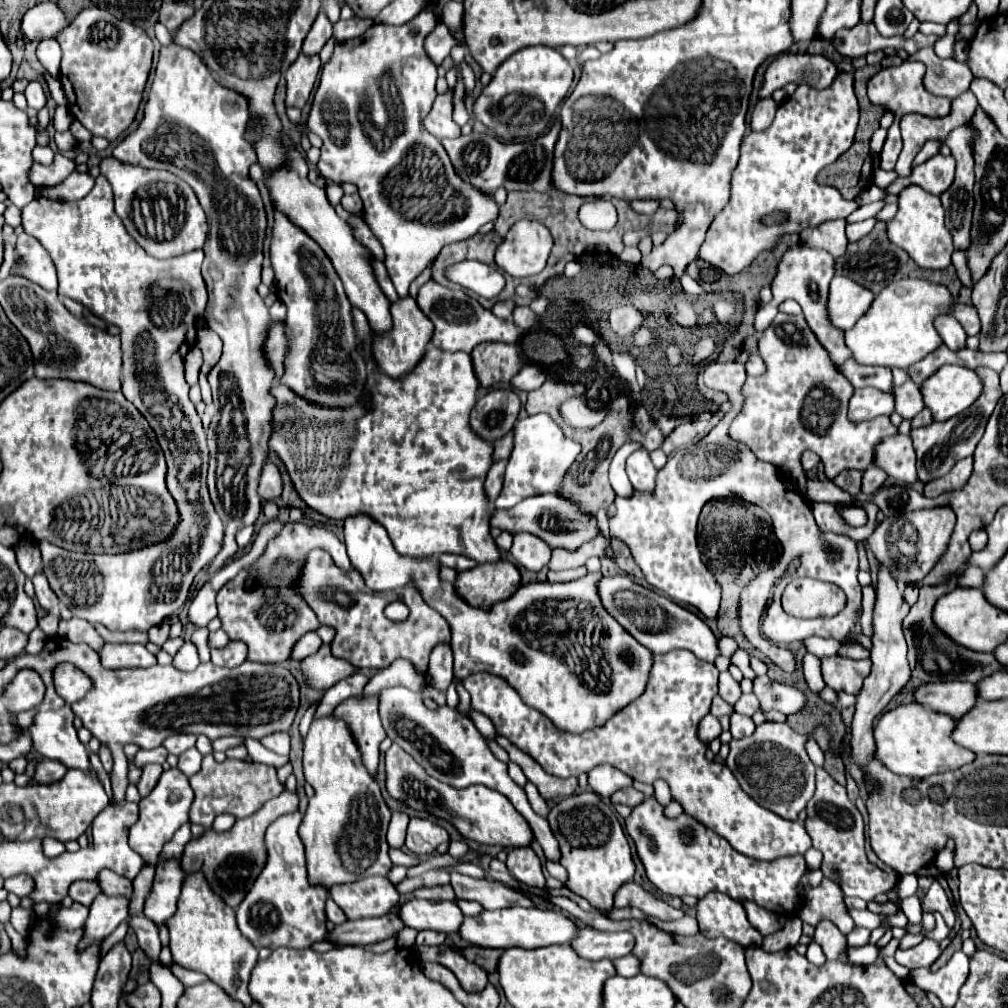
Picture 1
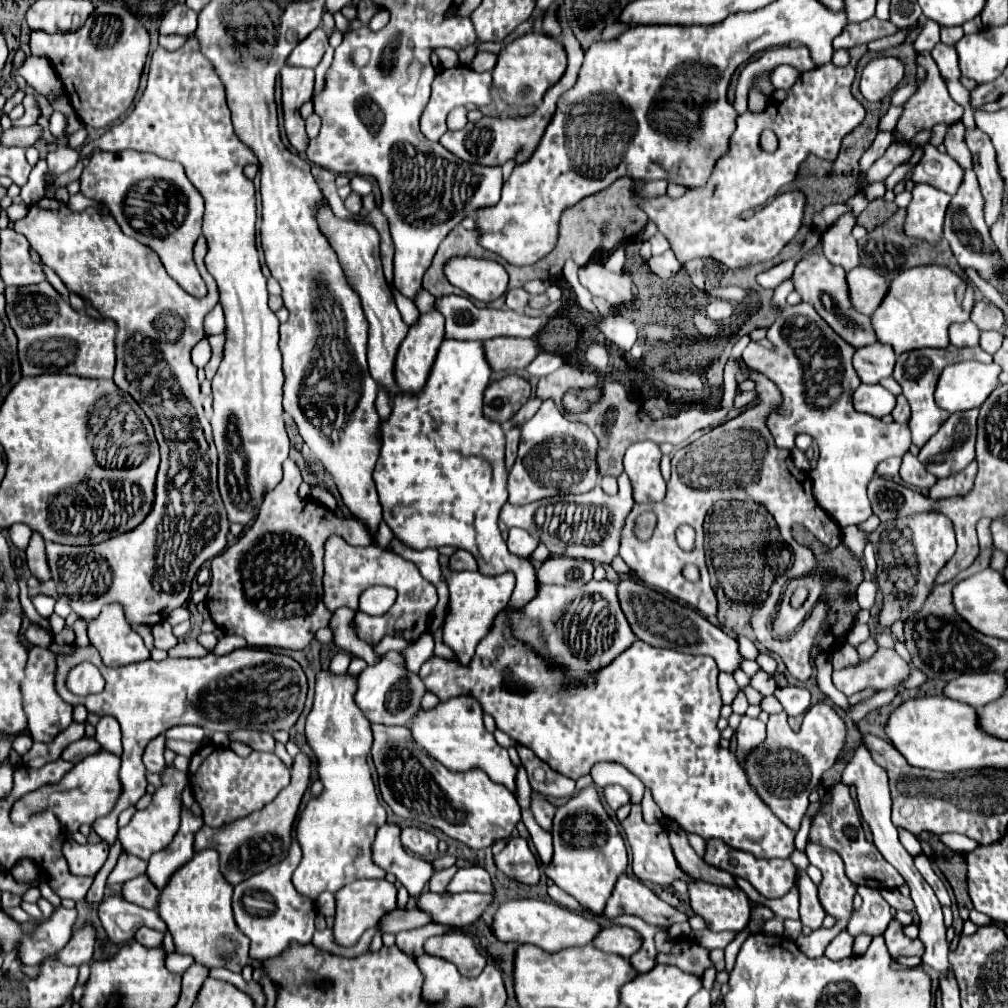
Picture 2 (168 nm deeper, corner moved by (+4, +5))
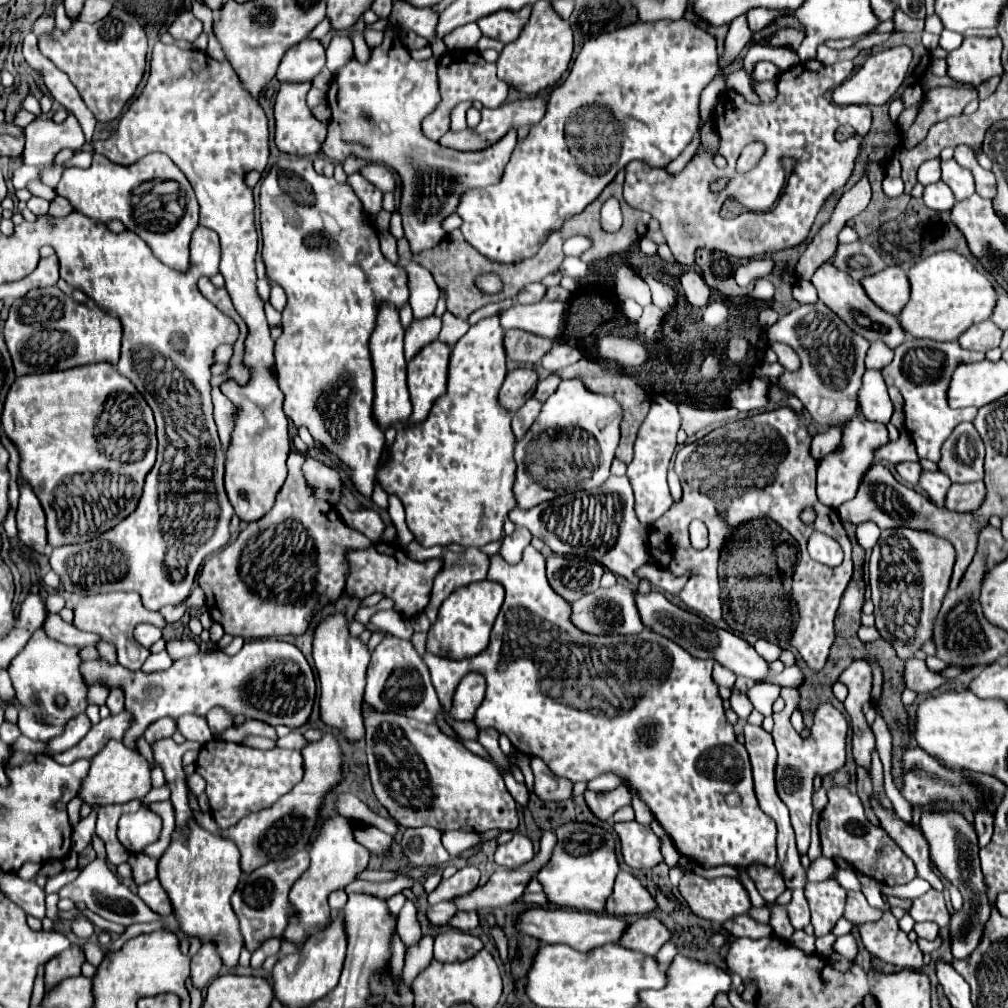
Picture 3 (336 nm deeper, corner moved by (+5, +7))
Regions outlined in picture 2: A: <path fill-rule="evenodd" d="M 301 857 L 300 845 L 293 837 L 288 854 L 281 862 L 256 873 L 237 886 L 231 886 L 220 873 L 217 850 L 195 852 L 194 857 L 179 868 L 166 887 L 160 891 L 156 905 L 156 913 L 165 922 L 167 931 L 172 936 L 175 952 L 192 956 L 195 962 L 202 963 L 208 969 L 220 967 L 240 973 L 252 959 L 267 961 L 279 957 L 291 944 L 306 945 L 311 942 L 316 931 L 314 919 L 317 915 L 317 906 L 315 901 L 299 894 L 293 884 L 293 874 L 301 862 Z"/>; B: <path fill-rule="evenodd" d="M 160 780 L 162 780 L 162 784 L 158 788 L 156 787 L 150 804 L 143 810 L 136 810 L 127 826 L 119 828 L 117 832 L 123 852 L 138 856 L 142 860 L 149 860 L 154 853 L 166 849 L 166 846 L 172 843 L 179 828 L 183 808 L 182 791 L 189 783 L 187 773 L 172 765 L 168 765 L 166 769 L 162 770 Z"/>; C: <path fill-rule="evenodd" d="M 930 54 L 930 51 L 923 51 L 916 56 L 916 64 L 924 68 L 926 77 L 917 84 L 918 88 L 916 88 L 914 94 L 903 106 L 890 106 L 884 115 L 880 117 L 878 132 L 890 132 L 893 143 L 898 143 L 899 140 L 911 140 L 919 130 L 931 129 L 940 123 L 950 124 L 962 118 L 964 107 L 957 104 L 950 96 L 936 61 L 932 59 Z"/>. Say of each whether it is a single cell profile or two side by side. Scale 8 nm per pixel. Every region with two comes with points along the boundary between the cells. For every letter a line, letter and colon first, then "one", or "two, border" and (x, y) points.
A: two, border (233, 886), (230, 904), (233, 920), (249, 939), (248, 953), (251, 959)
B: one
C: two, border (903, 106), (896, 120), (891, 133)

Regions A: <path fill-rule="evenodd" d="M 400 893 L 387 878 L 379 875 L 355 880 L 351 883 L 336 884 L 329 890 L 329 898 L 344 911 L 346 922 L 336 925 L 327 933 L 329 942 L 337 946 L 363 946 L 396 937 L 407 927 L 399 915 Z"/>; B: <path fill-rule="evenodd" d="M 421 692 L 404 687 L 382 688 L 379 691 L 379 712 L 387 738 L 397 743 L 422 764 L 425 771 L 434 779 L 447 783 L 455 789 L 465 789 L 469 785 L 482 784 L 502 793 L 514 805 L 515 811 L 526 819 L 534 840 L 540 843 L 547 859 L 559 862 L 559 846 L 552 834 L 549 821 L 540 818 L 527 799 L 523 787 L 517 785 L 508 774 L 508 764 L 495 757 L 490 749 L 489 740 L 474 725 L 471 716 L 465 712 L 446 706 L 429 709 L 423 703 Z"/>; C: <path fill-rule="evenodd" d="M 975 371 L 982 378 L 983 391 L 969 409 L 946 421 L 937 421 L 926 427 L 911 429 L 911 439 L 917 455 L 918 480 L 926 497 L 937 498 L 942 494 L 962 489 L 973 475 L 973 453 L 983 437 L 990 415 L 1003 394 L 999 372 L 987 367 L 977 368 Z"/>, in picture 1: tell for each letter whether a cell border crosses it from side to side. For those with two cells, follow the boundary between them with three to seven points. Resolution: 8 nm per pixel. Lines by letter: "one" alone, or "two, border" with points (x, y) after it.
A: two, border (397, 907), (385, 914), (347, 920)
B: one
C: two, border (972, 456), (961, 458), (948, 473), (921, 485)

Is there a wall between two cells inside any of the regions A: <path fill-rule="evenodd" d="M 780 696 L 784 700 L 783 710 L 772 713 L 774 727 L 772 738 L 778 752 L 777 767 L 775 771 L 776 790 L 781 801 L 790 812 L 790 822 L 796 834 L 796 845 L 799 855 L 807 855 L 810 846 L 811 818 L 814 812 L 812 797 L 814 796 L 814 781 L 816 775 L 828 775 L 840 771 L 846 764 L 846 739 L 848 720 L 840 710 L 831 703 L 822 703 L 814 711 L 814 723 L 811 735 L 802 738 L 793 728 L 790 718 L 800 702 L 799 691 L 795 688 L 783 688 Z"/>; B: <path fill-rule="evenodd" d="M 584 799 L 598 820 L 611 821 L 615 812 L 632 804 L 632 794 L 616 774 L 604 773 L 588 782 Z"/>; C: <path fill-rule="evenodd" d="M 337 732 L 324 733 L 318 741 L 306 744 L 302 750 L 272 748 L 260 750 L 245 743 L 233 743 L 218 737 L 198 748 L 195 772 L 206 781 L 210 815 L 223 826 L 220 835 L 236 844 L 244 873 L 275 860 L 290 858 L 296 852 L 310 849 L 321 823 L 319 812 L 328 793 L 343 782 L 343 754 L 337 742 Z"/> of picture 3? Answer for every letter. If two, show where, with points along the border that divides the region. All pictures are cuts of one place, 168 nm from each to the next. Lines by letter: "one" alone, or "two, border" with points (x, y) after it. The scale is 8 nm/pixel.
A: one
B: two, border (623, 785), (621, 784), (613, 789), (604, 791), (588, 789)
C: two, border (302, 750), (303, 775), (287, 793), (267, 807), (245, 815), (235, 824), (223, 827)

